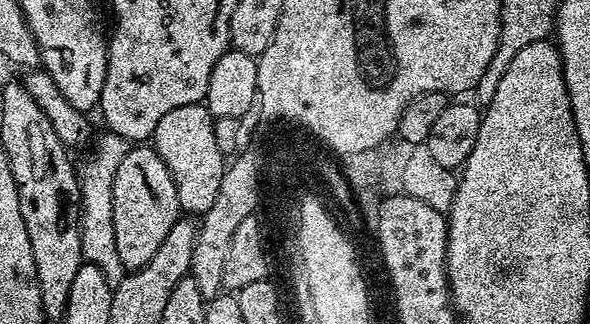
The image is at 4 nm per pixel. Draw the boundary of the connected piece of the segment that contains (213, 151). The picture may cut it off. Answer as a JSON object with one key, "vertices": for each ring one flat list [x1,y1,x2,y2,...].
{"vertices":[[202,104,172,108,172,112,168,112,160,124,156,124,152,139,155,152,160,160,164,160,164,164,168,164,168,172,172,172,179,207,190,216,205,214,208,208,212,208,216,192,220,192,224,155,220,148,216,148,214,119,214,115]]}

